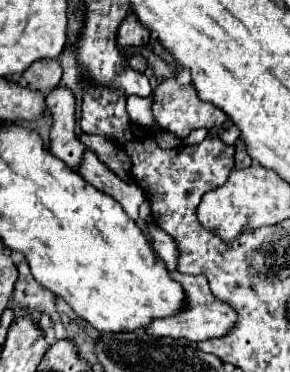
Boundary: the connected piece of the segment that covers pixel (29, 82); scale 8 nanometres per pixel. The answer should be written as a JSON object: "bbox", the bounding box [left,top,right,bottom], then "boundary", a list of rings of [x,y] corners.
{"bbox":[19,60,61,94],"boundary":[[[37,60],[35,64],[31,64],[31,68],[27,68],[27,72],[23,72],[23,76],[19,76],[21,86],[45,94],[53,90],[59,84],[59,80],[61,80],[61,66],[57,60]]]}

